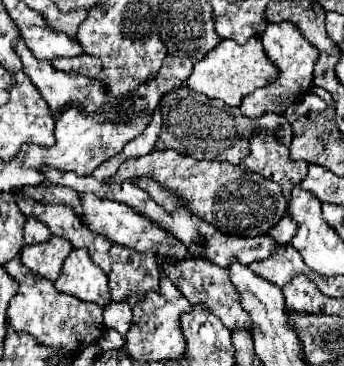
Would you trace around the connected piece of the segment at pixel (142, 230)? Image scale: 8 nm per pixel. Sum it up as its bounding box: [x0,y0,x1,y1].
[80,195,188,259]

